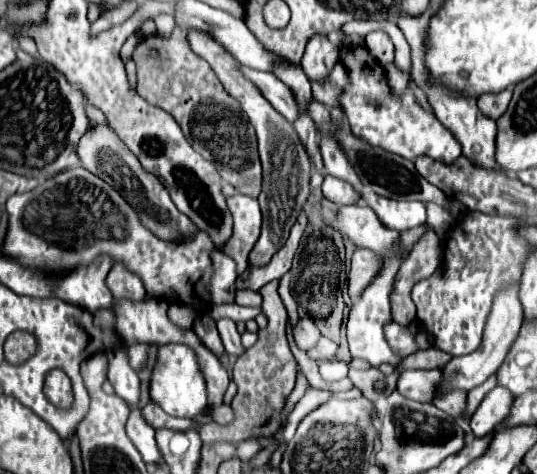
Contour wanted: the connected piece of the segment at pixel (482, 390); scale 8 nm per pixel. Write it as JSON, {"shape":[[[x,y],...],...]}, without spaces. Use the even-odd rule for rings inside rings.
{"shape":[[[490,375],[488,377],[488,381],[486,383],[482,383],[482,385],[478,385],[478,387],[474,387],[474,389],[470,389],[470,393],[468,393],[468,407],[466,407],[466,421],[468,421],[468,417],[478,409],[478,405],[480,405],[480,401],[484,399],[484,395],[492,389],[492,387],[496,387],[498,385],[498,381],[496,381],[496,375]]]}

